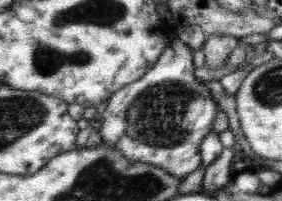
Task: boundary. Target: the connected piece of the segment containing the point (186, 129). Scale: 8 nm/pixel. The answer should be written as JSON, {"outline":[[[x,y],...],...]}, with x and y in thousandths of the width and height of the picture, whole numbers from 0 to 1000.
{"outline":[[[621,189],[585,239],[564,308],[535,348],[514,358],[479,413],[426,438],[379,502],[372,552],[348,572],[348,592],[362,602],[351,637],[362,701],[422,741],[457,796],[543,816],[638,896],[656,891],[720,811],[720,776],[709,761],[713,711],[759,642],[766,572],[780,552],[741,438],[684,373],[684,348],[691,323],[681,239]]]}

